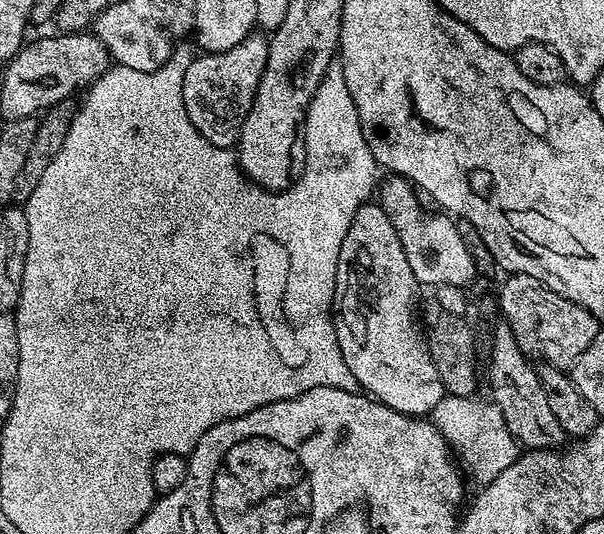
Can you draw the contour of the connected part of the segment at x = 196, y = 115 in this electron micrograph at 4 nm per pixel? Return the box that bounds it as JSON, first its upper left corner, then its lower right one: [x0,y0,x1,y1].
[182,32,268,147]

